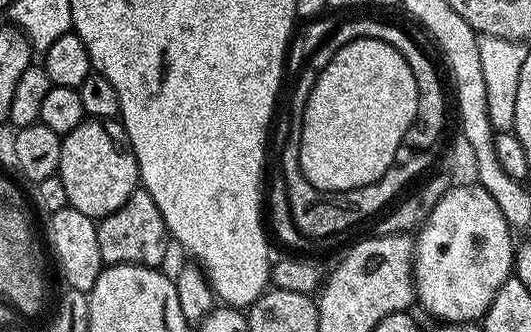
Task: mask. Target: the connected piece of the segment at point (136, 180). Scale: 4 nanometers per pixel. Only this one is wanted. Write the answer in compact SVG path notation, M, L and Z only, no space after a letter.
M86 118L62 137L60 171L69 205L82 214L99 218L114 214L140 184L140 167L123 123Z

